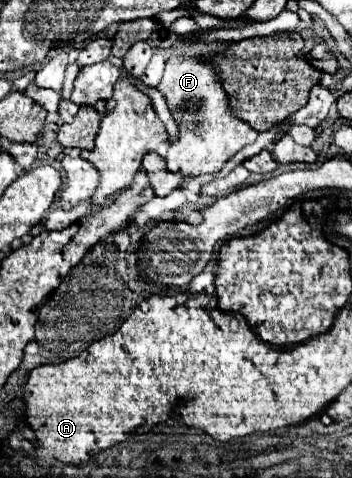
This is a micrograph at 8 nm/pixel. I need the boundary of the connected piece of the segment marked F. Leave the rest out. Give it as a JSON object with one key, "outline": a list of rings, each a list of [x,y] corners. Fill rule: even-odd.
{"outline":[[[197,55],[185,59],[171,57],[165,65],[165,77],[159,87],[159,91],[165,93],[169,109],[179,121],[181,131],[179,141],[169,145],[165,155],[165,163],[171,173],[181,173],[183,177],[219,173],[227,159],[257,139],[259,133],[255,129],[249,129],[249,125],[233,117],[233,111],[225,105],[225,91],[217,81],[217,73],[213,73],[209,65],[201,65]],[[181,105],[189,105],[189,109],[181,109]]]}

